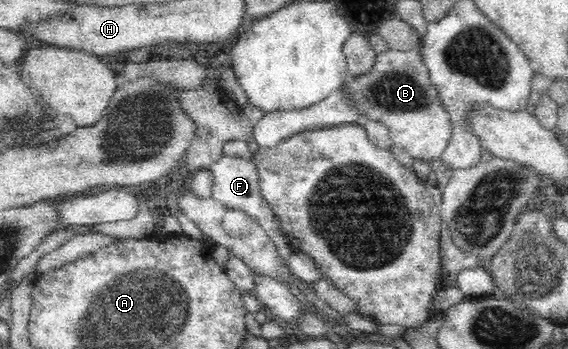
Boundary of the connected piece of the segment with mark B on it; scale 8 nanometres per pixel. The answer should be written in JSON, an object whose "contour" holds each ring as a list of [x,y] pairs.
{"contour":[[[419,46],[399,51],[387,49],[376,53],[373,67],[364,74],[348,75],[341,86],[347,102],[355,104],[363,121],[374,120],[388,127],[394,144],[414,159],[425,161],[440,160],[446,144],[452,136],[451,117],[444,108],[443,101],[432,83],[430,73]]]}

